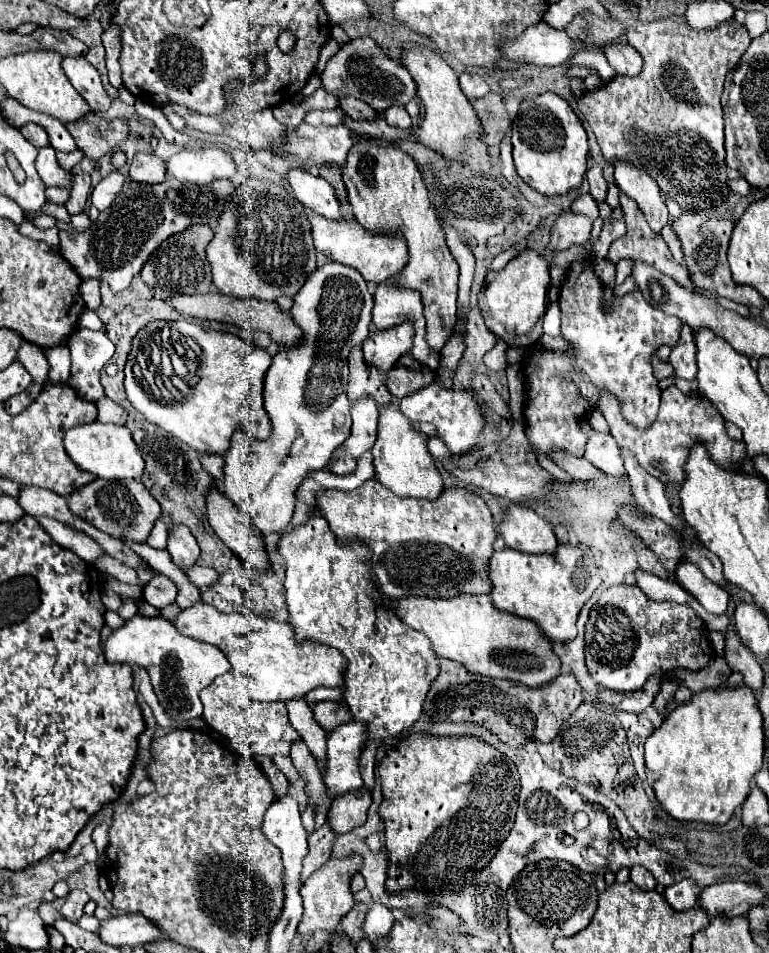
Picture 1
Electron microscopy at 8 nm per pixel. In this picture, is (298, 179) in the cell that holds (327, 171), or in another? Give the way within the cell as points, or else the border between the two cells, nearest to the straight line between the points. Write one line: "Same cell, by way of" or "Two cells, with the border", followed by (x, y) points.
Two cells, with the border (317, 172), (320, 174), (320, 177), (326, 179), (334, 188), (339, 204), (342, 204), (345, 208)

